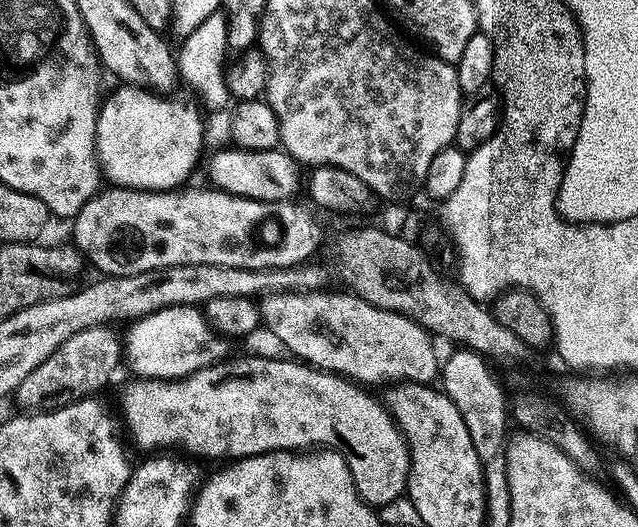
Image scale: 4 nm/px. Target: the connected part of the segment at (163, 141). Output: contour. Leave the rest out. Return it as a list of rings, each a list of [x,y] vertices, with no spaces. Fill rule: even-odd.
[[[120,86],[97,118],[96,155],[113,185],[137,190],[176,190],[196,168],[204,144],[204,124],[190,108],[135,86]]]

